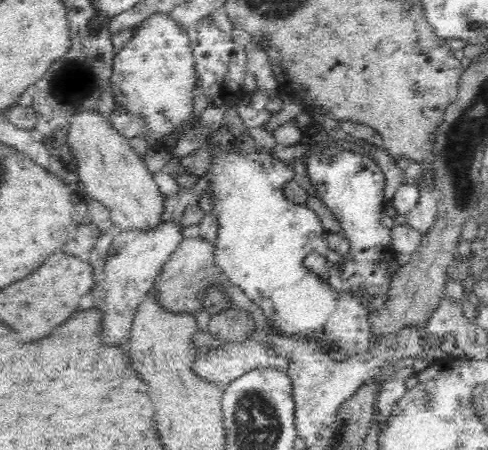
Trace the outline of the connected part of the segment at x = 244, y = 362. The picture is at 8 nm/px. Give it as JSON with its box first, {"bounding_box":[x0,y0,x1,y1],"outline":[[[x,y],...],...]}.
{"bounding_box":[190,340,288,389],"outline":[[[256,340],[254,342],[243,343],[242,346],[224,343],[216,347],[201,346],[194,350],[194,358],[190,360],[190,372],[194,373],[198,378],[204,379],[212,384],[217,384],[224,389],[230,384],[234,378],[238,378],[240,374],[252,370],[252,368],[262,368],[262,366],[281,366],[287,370],[286,364],[288,360],[282,355],[276,354],[272,345],[265,340]]]}

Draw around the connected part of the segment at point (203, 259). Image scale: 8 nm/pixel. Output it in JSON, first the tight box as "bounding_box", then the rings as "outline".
{"bounding_box":[151,236,221,315],"outline":[[[200,236],[184,238],[163,262],[151,291],[151,300],[167,313],[194,315],[200,310],[194,298],[195,291],[212,279],[220,278],[221,270],[215,264],[215,244],[206,242]]]}

